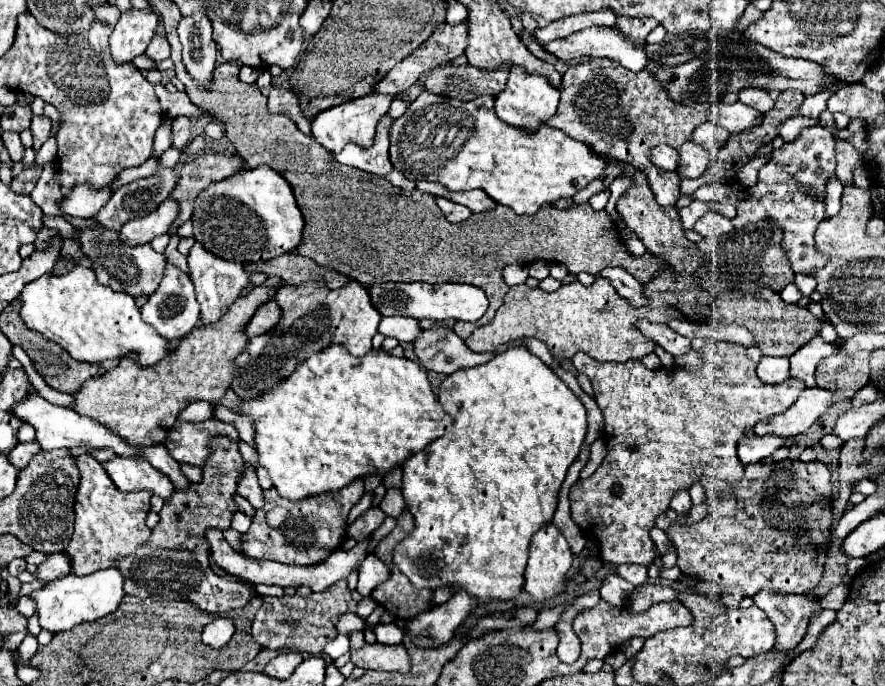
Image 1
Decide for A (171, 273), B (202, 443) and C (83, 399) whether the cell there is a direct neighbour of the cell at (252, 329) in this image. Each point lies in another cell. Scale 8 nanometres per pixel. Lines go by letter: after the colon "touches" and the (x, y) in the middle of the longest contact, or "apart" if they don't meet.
A: apart
B: apart
C: touches (251, 316)

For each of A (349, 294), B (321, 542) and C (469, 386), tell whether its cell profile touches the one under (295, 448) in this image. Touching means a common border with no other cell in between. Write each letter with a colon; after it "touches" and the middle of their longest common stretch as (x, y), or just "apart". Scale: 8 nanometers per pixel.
A: touches (304, 361)
B: touches (314, 495)
C: touches (438, 437)

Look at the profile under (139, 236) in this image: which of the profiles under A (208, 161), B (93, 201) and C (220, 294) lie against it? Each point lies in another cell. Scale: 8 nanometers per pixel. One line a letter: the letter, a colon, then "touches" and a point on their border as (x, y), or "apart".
A: touches (177, 212)
B: apart
C: apart

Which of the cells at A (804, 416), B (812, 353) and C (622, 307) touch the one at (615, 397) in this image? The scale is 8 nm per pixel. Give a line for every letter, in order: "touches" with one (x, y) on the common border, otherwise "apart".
A: touches (780, 412)
B: touches (800, 379)
C: touches (603, 361)

